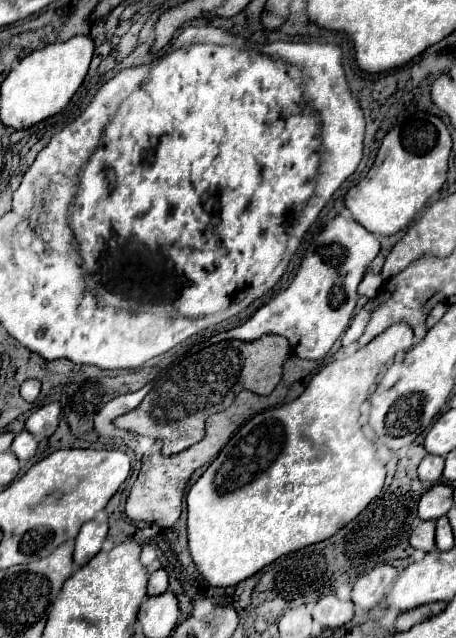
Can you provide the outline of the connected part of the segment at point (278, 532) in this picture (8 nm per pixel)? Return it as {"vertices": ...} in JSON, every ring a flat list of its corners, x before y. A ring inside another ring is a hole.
{"vertices":[[407,322,389,326,353,356,335,360,321,368,299,398,257,414,227,442,221,454,187,494,191,558,211,586,235,586,269,562,331,538,381,494,387,470,375,456,375,442,361,432,359,408,367,400,369,388,375,382,381,364,389,362,399,350,405,352,411,346,413,330]]}

